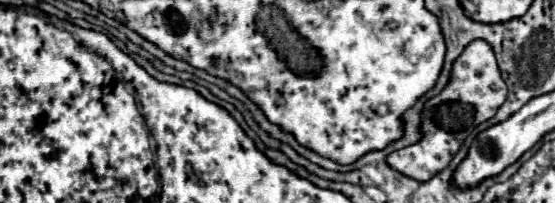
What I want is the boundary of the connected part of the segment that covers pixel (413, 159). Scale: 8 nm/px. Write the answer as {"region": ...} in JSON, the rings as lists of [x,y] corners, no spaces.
{"region":[[[482,39],[472,41],[462,51],[462,55],[454,61],[452,79],[450,79],[448,87],[424,105],[424,115],[422,115],[424,139],[412,147],[406,147],[406,149],[400,149],[400,151],[394,151],[392,155],[388,155],[390,167],[394,167],[396,171],[400,171],[412,179],[430,181],[436,173],[440,173],[442,169],[448,167],[452,157],[460,151],[464,139],[480,123],[484,123],[496,115],[496,111],[506,101],[506,95],[508,95],[508,87],[506,87],[504,79],[500,77],[500,69],[498,69],[498,63],[496,63],[490,43],[486,43]]]}

